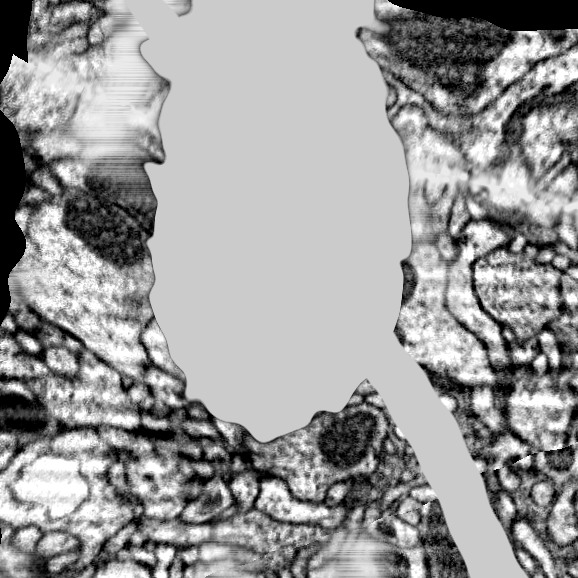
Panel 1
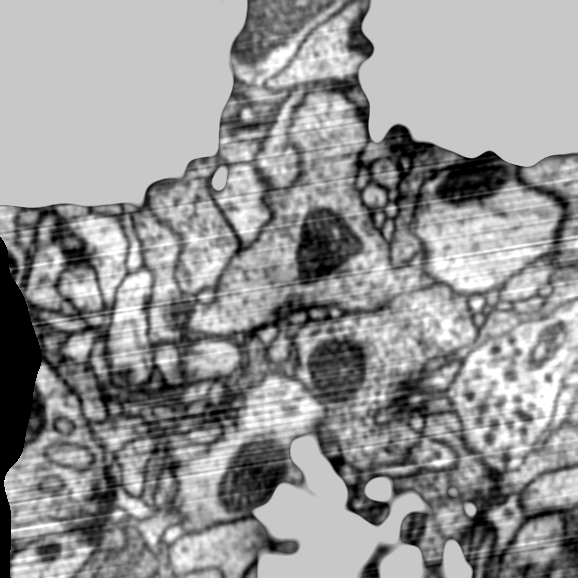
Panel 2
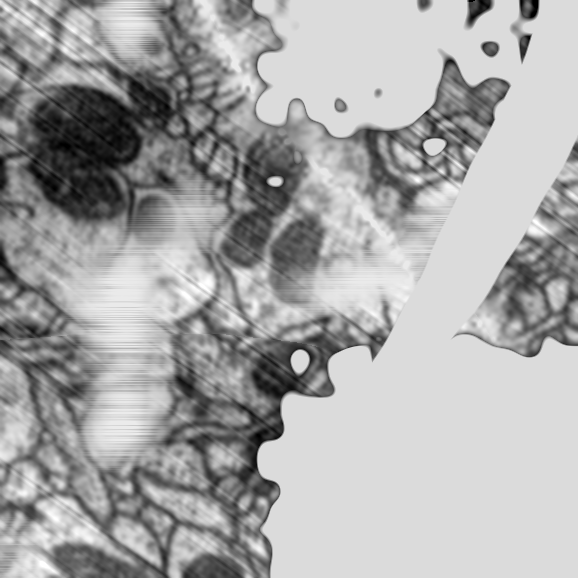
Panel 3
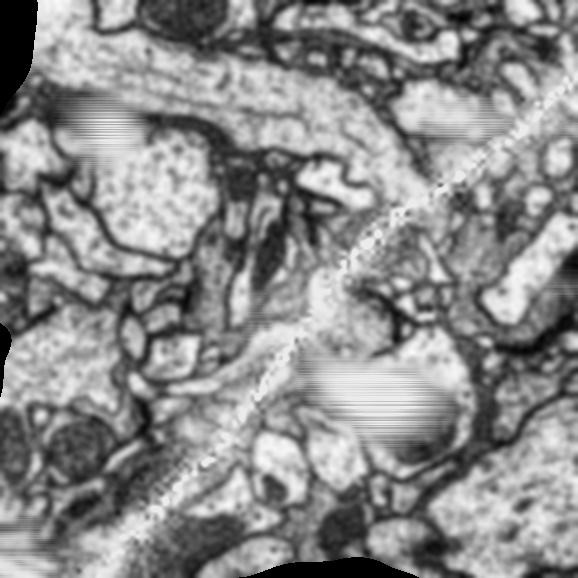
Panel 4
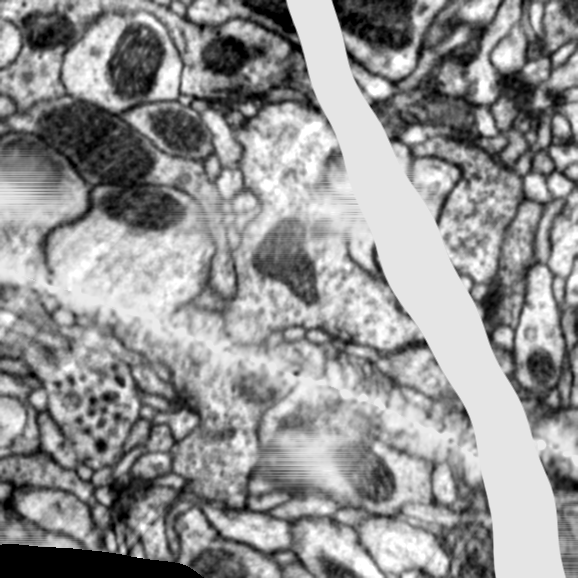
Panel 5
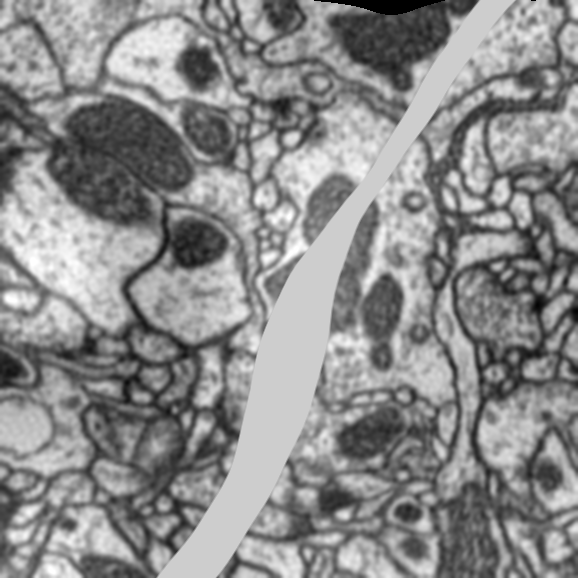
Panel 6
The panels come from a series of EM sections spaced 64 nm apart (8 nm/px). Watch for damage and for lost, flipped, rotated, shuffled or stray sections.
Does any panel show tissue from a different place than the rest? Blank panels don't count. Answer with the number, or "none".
4

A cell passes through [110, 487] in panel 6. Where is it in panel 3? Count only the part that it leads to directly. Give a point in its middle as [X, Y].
[50, 458]

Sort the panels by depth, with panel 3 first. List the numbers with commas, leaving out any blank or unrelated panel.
3, 6, 1, 5, 2

